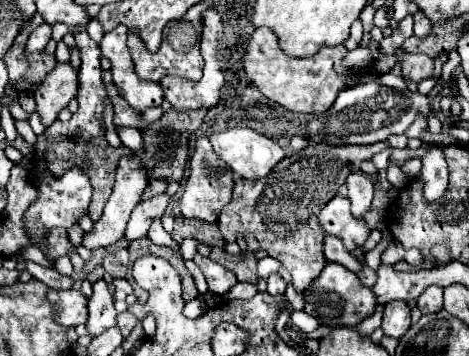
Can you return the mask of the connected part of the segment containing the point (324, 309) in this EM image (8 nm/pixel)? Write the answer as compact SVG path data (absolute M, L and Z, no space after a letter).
M328 262L324 266L322 274L318 276L318 280L312 282L310 288L306 288L302 292L302 298L306 302L304 312L314 316L324 326L338 326L338 324L340 326L356 326L364 318L372 316L372 312L376 308L374 292L370 288L364 288L354 272L346 270L344 266L332 264L332 262Z

